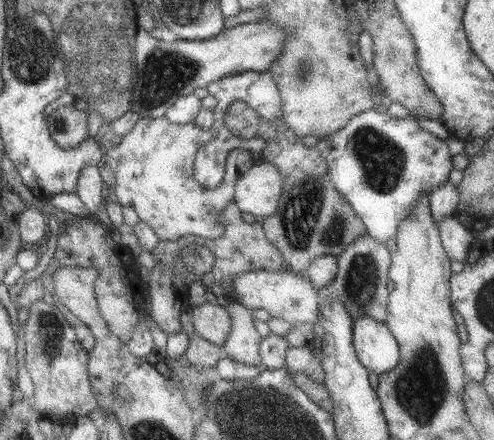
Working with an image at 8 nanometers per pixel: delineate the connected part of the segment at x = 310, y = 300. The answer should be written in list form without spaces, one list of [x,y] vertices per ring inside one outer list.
[[[286,269],[270,273],[264,270],[236,274],[231,279],[231,287],[236,301],[248,310],[264,309],[272,317],[280,317],[290,325],[314,323],[318,319],[319,296],[309,279],[303,274]]]

